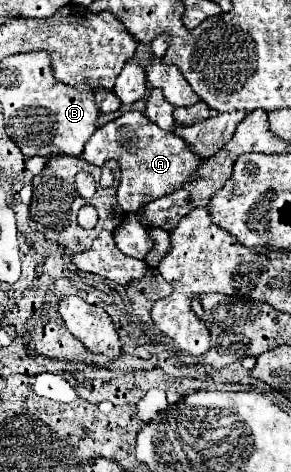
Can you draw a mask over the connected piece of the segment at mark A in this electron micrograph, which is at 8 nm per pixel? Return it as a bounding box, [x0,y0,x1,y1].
[82,110,202,212]

